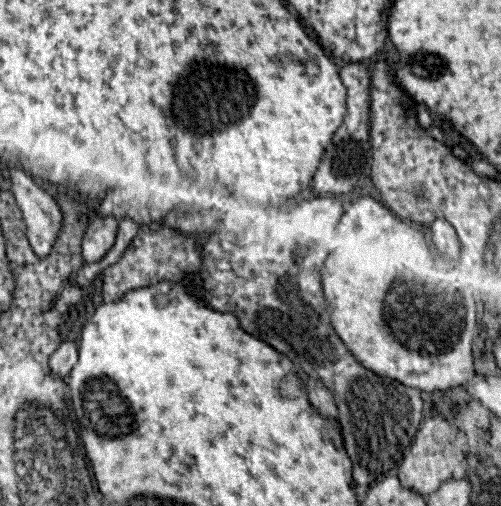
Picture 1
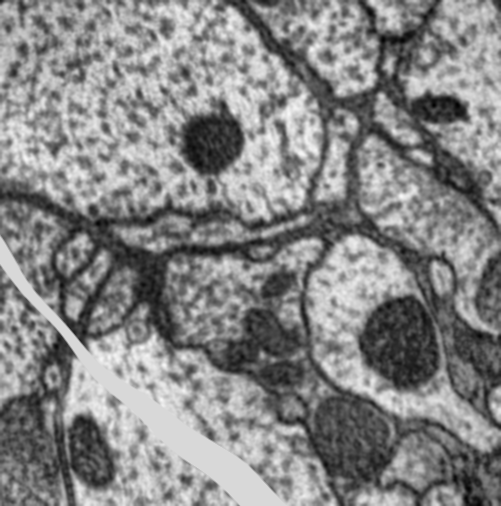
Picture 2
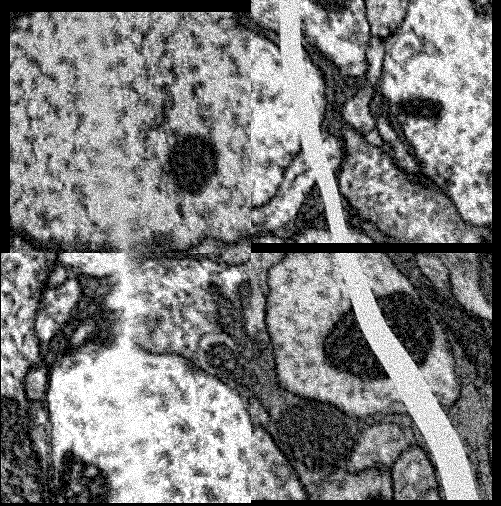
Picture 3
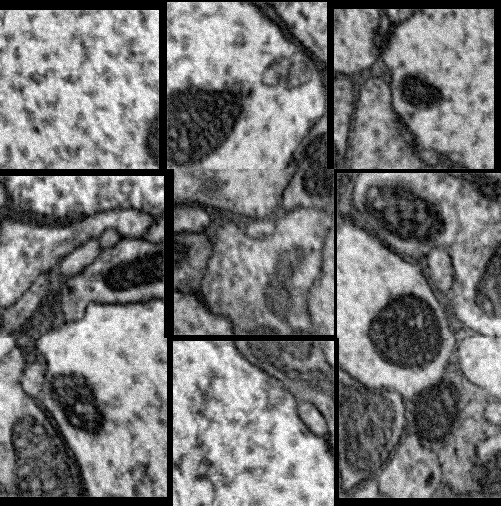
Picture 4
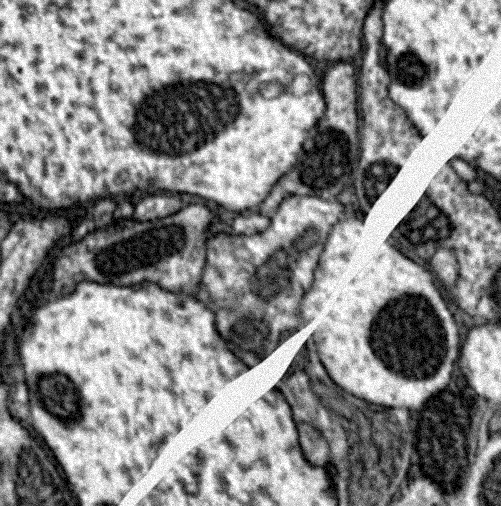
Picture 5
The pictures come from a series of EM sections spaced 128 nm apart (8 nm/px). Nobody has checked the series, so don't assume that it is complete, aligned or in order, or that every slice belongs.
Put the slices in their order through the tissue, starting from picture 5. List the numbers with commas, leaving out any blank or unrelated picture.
5, 4, 1, 2, 3

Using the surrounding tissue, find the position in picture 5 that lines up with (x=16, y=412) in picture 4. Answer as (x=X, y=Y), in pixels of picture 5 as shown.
(x=13, y=424)

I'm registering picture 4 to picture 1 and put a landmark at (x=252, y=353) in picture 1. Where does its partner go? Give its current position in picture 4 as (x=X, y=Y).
(x=241, y=375)

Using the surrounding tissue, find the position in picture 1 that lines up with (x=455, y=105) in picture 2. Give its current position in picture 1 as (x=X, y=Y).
(x=447, y=66)

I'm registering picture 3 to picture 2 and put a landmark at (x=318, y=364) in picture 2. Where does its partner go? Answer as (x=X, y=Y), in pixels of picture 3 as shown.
(x=280, y=373)

